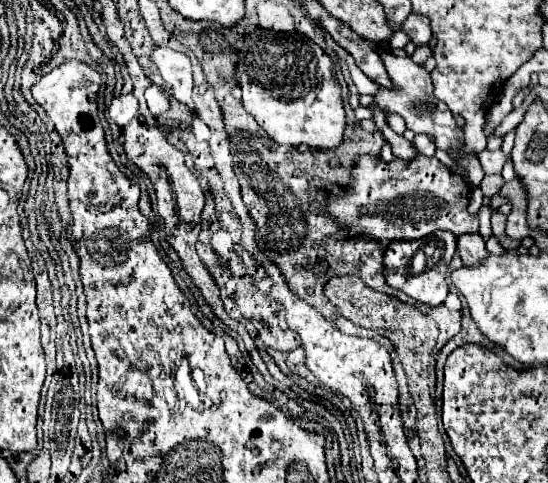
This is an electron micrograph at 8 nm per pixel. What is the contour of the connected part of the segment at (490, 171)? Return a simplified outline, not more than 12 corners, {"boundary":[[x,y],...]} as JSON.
{"boundary":[[496,151],[478,155],[484,175],[500,173],[506,155]]}

